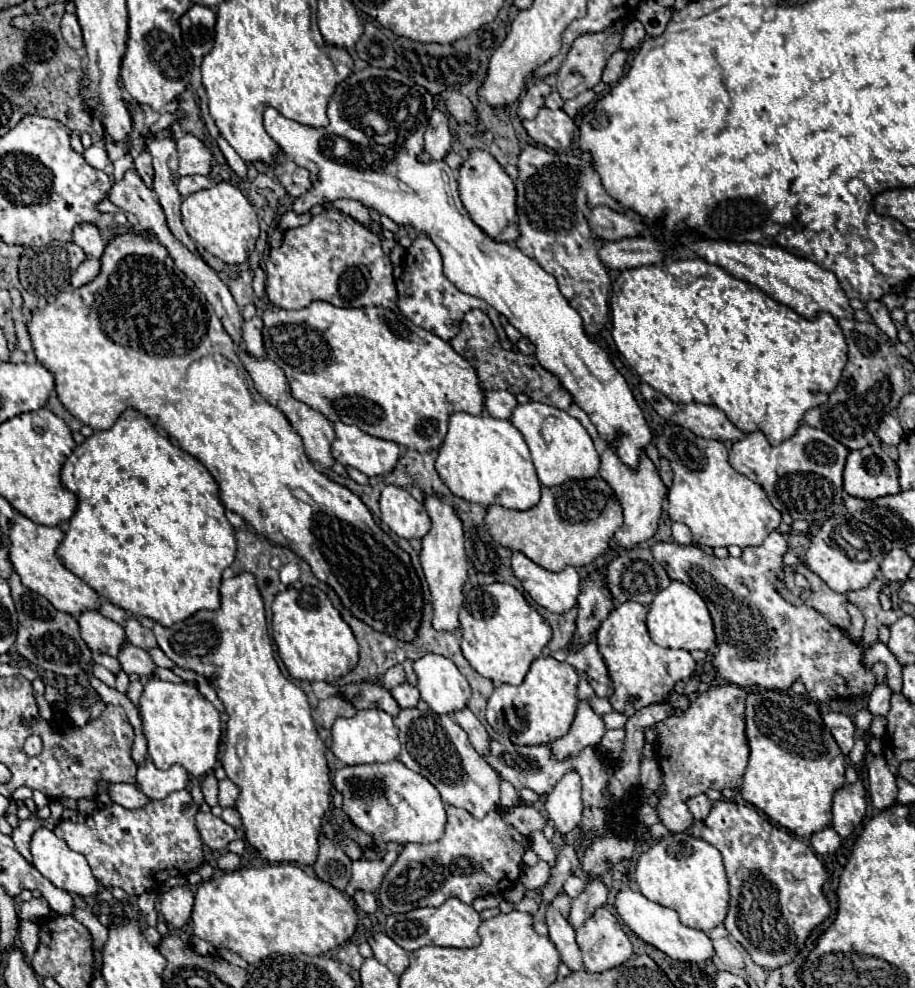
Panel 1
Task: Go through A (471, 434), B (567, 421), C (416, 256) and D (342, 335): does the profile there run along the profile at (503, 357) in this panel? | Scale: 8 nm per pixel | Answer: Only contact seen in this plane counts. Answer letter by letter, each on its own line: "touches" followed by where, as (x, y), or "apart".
A: apart
B: touches (549, 404)
C: touches (491, 323)
D: touches (470, 362)

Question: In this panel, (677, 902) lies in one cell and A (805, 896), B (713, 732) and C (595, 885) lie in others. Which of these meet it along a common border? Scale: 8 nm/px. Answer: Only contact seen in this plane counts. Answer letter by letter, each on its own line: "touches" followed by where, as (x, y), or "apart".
A: touches (725, 873)
B: touches (680, 831)
C: apart

